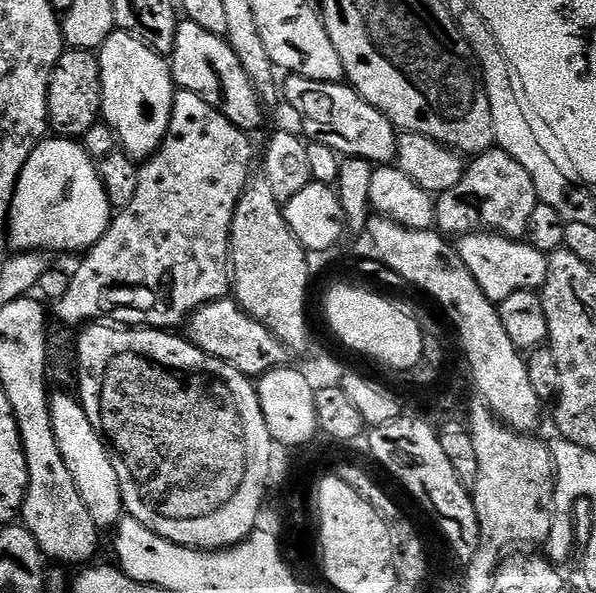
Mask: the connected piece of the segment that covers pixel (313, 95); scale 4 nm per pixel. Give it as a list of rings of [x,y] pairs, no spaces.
[[[289,75],[283,83],[283,95],[301,114],[304,134],[319,145],[335,149],[338,155],[350,159],[365,159],[374,165],[389,165],[397,158],[399,132],[393,123],[375,105],[371,105],[354,87],[340,83],[311,81],[298,75]]]

